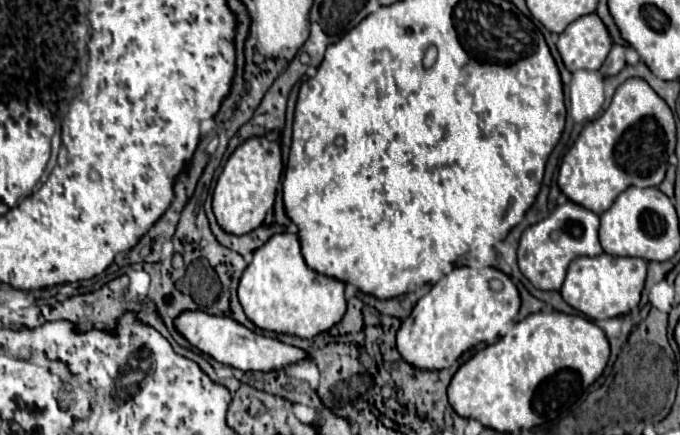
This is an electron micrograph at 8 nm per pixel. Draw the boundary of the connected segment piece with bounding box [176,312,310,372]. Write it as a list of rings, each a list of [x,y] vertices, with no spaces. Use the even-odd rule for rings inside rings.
[[[182,312],[176,318],[176,328],[188,338],[192,346],[198,350],[210,354],[214,360],[220,364],[238,368],[242,372],[274,372],[274,370],[284,370],[286,366],[304,362],[310,358],[302,348],[284,344],[276,338],[268,338],[262,334],[256,334],[242,324],[236,324],[234,320],[228,320],[224,316],[208,316],[206,312]]]

